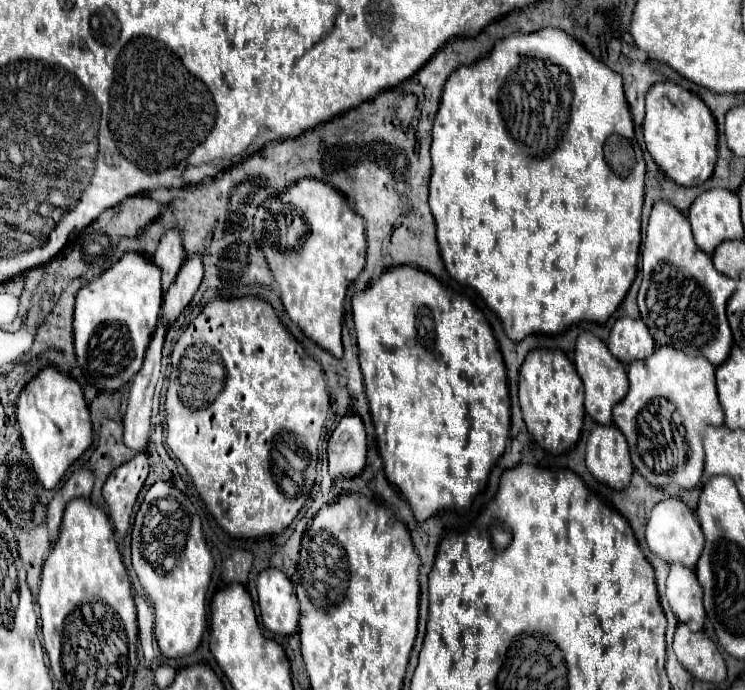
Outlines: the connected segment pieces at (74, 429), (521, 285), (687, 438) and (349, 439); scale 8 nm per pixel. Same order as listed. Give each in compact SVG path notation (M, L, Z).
M48 365L22 389L16 403L16 419L22 433L24 449L32 459L32 467L38 473L40 483L52 489L66 469L90 447L92 423L80 385L70 375Z
M546 27L534 33L512 33L510 37L498 39L486 59L458 67L450 75L434 121L430 153L434 163L430 179L430 209L436 219L436 237L442 259L446 259L446 271L458 283L474 287L484 297L488 307L502 319L504 331L510 339L520 341L528 333L560 333L578 321L608 321L636 277L646 173L642 149L634 139L634 123L622 91L622 77L618 73L596 61L586 47L562 29Z
M656 347L650 359L638 359L628 365L630 391L628 395L614 407L614 425L626 435L630 445L630 457L634 467L642 473L642 477L654 487L678 485L682 489L700 487L704 477L704 429L708 425L722 425L724 411L720 407L714 383L714 365L706 363L702 357L690 357L682 351L674 351L672 347Z
M344 415L328 441L332 477L358 475L366 465L366 431L360 415Z

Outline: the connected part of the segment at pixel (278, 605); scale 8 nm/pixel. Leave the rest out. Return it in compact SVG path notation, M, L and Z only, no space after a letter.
M274 567L258 575L258 605L260 617L268 631L278 635L292 635L298 631L300 605L292 581Z

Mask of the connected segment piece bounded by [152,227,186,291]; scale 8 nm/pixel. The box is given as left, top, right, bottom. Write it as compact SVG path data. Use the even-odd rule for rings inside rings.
M178 227L174 231L168 231L152 257L152 261L162 269L162 289L166 291L174 277L178 275L182 261L184 261L184 247L182 247L182 235L178 235Z

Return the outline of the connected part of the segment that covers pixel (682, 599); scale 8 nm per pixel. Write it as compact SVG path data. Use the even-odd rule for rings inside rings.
M670 563L666 599L678 621L686 623L690 631L700 631L704 627L706 613L702 605L702 585L690 567L682 567L682 563Z

